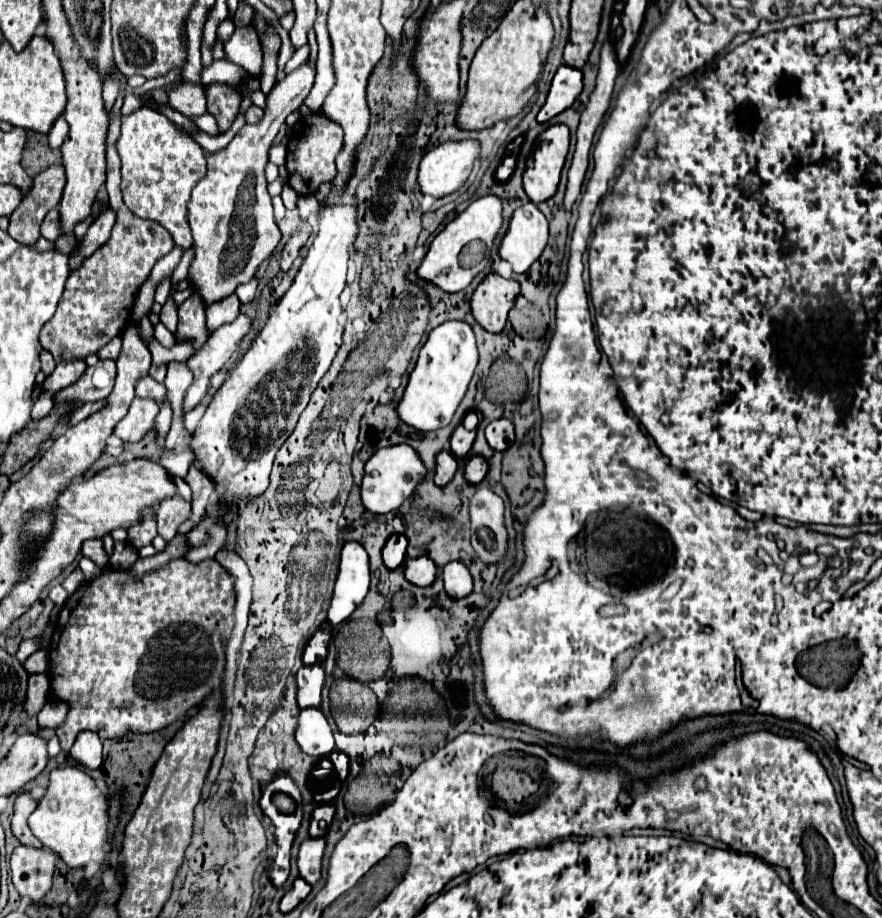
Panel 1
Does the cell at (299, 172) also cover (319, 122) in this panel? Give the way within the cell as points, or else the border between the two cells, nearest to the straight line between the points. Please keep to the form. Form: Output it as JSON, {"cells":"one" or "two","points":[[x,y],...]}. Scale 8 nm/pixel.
{"cells":"one","points":[[301,161]]}

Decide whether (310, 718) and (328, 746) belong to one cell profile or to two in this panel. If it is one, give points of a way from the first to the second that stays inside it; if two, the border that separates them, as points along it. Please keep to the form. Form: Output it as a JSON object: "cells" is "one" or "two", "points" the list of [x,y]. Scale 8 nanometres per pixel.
{"cells":"one","points":[[320,732]]}

